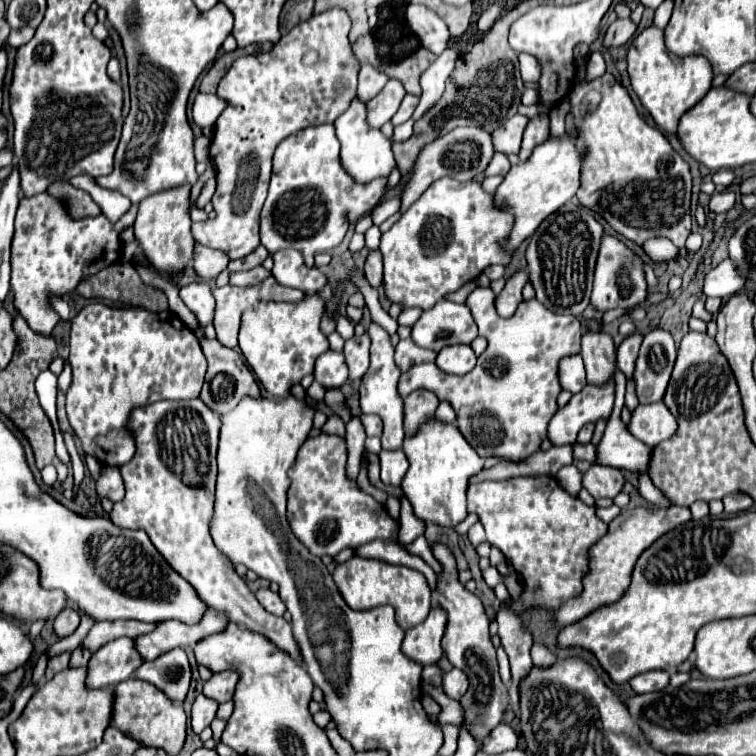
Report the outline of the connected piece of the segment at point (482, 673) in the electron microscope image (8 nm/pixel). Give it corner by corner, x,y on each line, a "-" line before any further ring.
434,545
432,553
444,565
444,575
438,577
438,601
440,601
442,609
448,613
448,625
446,625
446,633
442,639
442,647
446,651
446,657
450,659
450,663
456,669
464,671
470,679
470,687
460,703
466,709
464,723
470,725
470,731
474,731
474,737
478,737
478,743
482,745
482,737
486,737
486,733
490,733
490,729
494,729
494,725
500,723
500,719
508,707
506,687
498,675
496,649
490,641
490,633
488,633
490,619
482,607
482,601
476,595
468,593
464,589
464,585
458,581
456,563
454,563
450,549
446,545

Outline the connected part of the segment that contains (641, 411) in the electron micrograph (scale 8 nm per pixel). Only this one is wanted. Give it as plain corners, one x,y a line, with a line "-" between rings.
662,401
658,403
648,403
648,405
638,405
632,411
630,423
626,425
628,433
642,443
656,447
660,441
668,439
676,431
676,421
668,413
666,405

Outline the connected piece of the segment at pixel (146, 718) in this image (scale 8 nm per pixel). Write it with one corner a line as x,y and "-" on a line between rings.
130,677
114,687
112,725
132,735
136,741
148,747
160,747
170,755
178,755
186,739
186,713
182,705
176,705
158,687

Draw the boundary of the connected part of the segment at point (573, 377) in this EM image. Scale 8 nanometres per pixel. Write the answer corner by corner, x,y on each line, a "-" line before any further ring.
574,355
574,357
562,359
558,375
560,375
560,385
564,391
570,391
572,395
578,393
586,385
586,371
584,371
582,357

